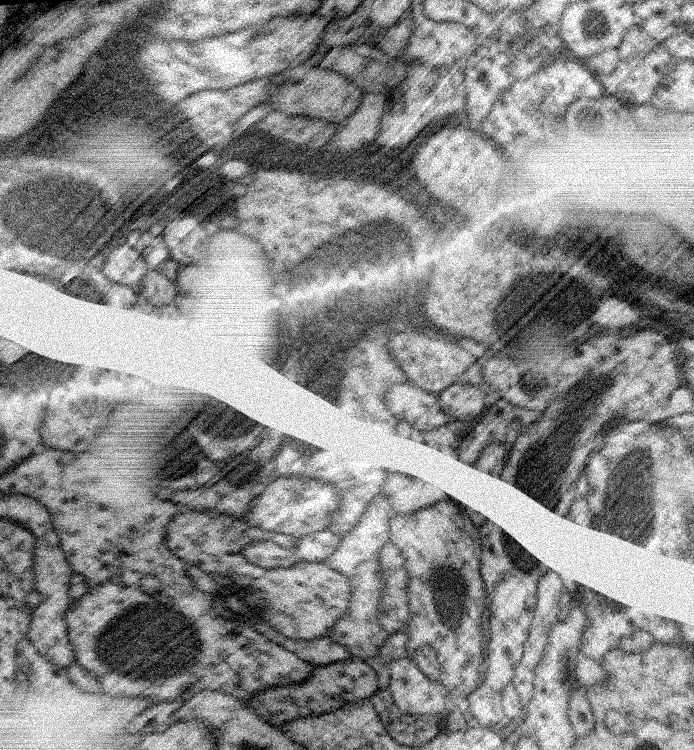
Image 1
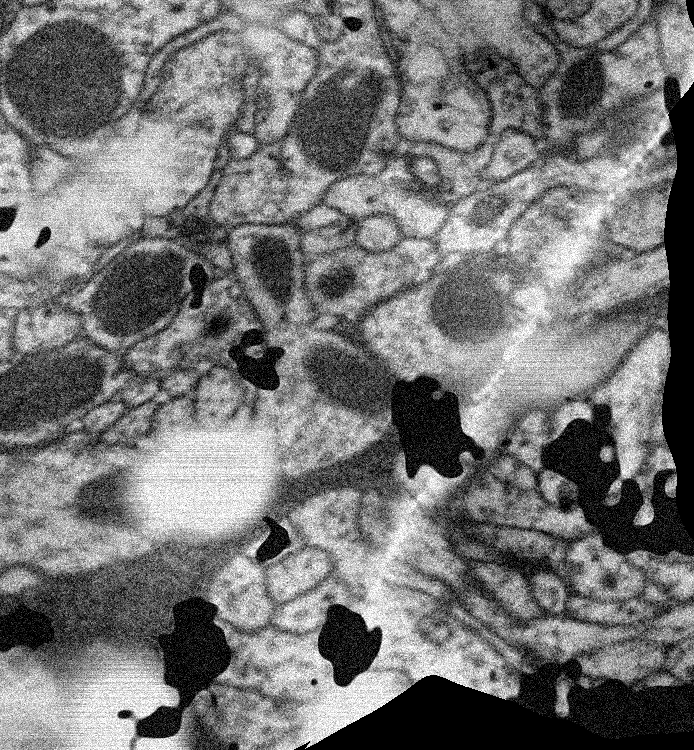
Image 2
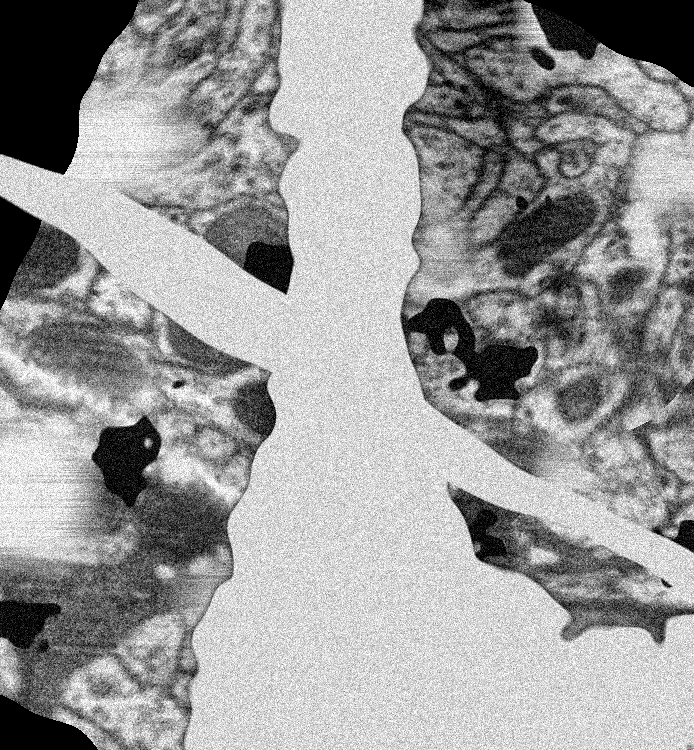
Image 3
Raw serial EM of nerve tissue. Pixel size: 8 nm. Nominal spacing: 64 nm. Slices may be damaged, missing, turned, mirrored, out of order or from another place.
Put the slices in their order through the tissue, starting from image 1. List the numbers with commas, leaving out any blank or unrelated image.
1, 3, 2

